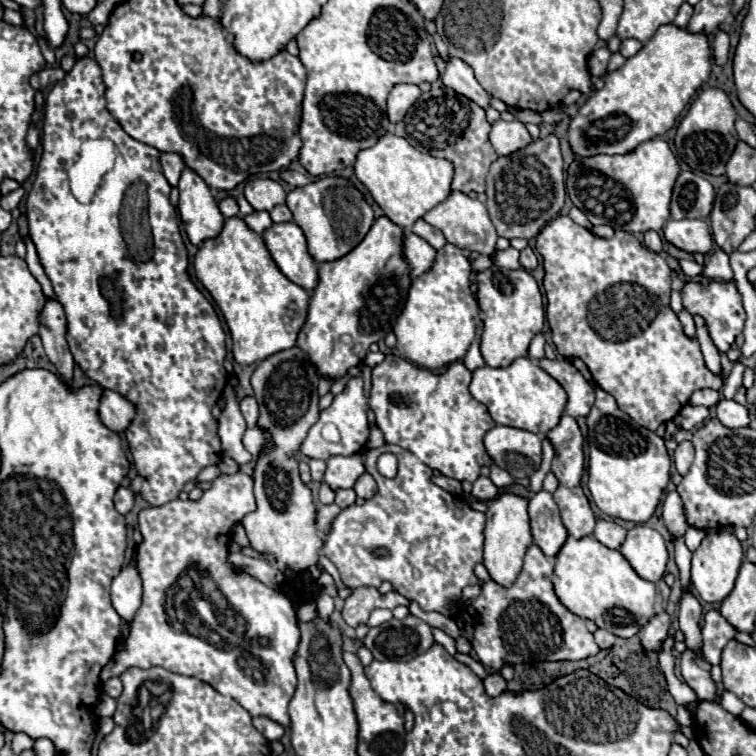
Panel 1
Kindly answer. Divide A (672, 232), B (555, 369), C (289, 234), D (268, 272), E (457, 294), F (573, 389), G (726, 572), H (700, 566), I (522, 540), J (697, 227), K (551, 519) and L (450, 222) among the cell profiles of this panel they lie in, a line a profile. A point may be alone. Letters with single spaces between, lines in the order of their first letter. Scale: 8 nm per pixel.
A J
B F
C
D
E
G H
I
K
L

